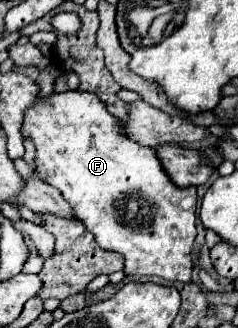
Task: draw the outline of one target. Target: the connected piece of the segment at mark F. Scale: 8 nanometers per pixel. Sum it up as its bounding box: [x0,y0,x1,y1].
[22,91,198,283]

